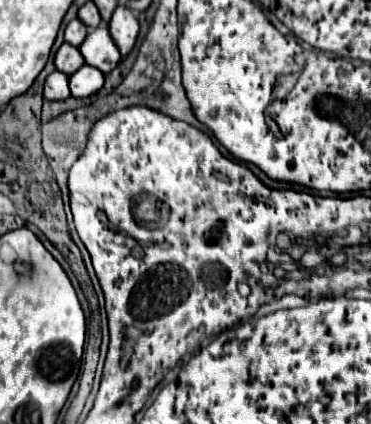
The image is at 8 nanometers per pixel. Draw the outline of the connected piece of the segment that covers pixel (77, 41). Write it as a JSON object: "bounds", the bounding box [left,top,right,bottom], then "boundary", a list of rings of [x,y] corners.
{"bounds":[65,17,87,47],"boundary":[[[77,17],[67,23],[67,27],[65,27],[65,41],[67,41],[67,43],[79,47],[79,45],[83,43],[85,35],[87,35],[87,27],[85,27]]]}

